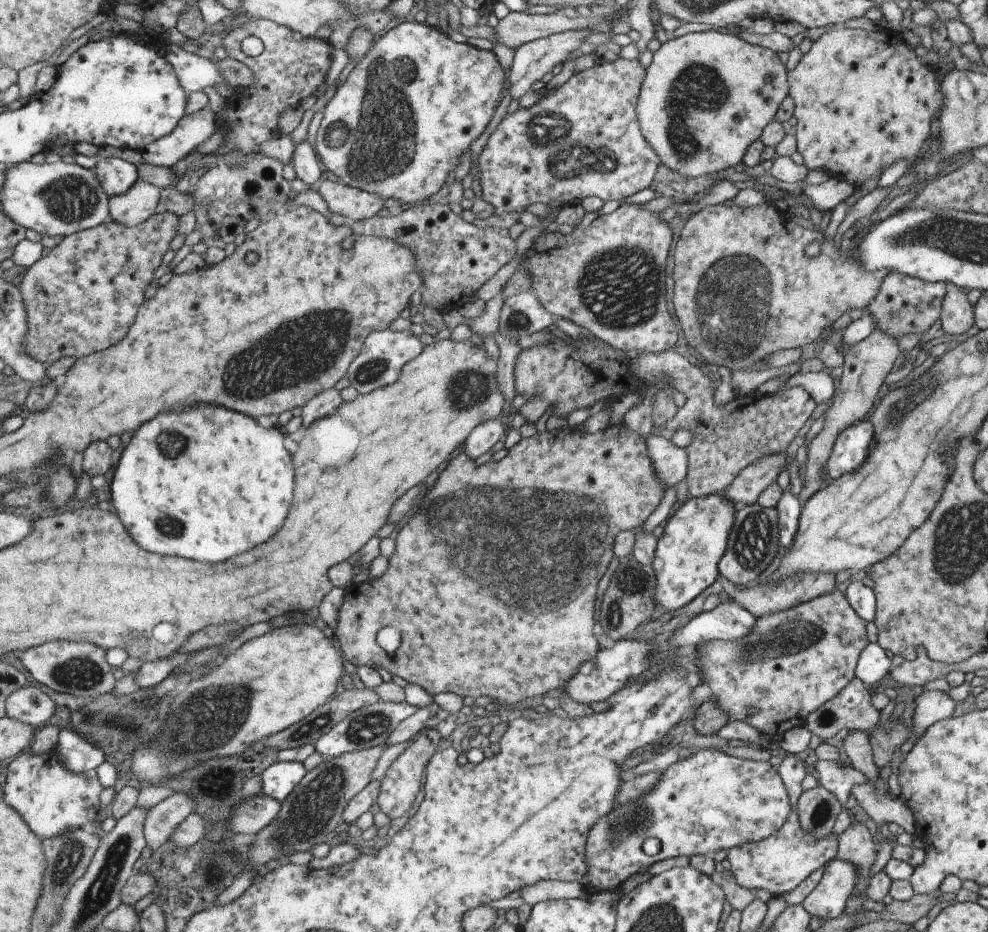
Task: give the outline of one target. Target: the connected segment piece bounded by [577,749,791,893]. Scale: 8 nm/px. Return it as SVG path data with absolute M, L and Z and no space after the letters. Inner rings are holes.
M699 749L687 757L678 758L660 771L657 782L636 800L615 803L607 814L589 827L584 846L587 870L577 882L590 893L617 893L627 877L635 872L645 871L658 860L673 856L712 855L718 850L729 850L731 847L763 840L779 830L790 810L785 787L776 768L767 761L757 762L735 758L715 750ZM647 838L657 838L659 841L657 854L650 856L641 849L641 844Z

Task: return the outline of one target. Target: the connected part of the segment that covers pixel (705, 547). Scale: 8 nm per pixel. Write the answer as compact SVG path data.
M713 493L703 498L687 499L667 520L662 535L656 540L651 564L656 578L654 602L657 602L663 610L675 610L687 604L718 577L717 565L727 546L726 542L734 521L732 502L720 494Z

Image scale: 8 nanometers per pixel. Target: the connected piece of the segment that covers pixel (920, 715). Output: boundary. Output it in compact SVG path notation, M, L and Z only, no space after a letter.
M922 691L914 702L912 724L915 734L920 735L934 722L951 717L953 706L949 706L949 696L943 691Z

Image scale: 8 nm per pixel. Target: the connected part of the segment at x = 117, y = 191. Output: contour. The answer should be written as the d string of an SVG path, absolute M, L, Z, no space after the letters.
M99 158L94 170L110 197L125 194L140 178L138 168L121 158Z

